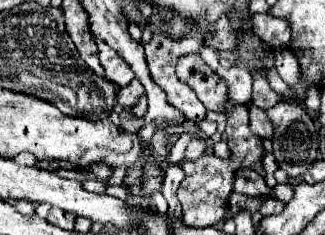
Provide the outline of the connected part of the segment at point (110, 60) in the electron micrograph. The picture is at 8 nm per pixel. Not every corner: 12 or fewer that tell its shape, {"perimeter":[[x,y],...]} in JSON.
{"perimeter":[[96,40],[106,78],[126,86],[134,72],[104,40]]}

